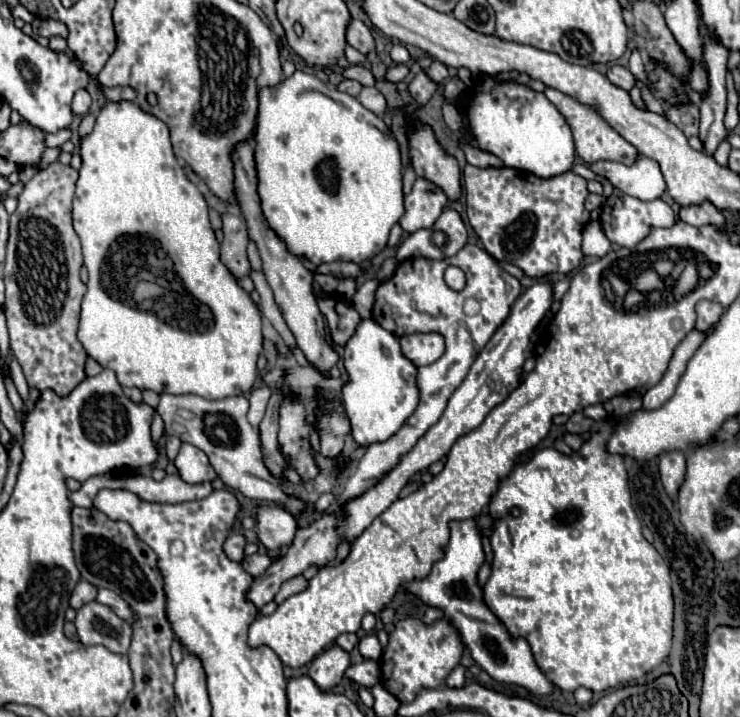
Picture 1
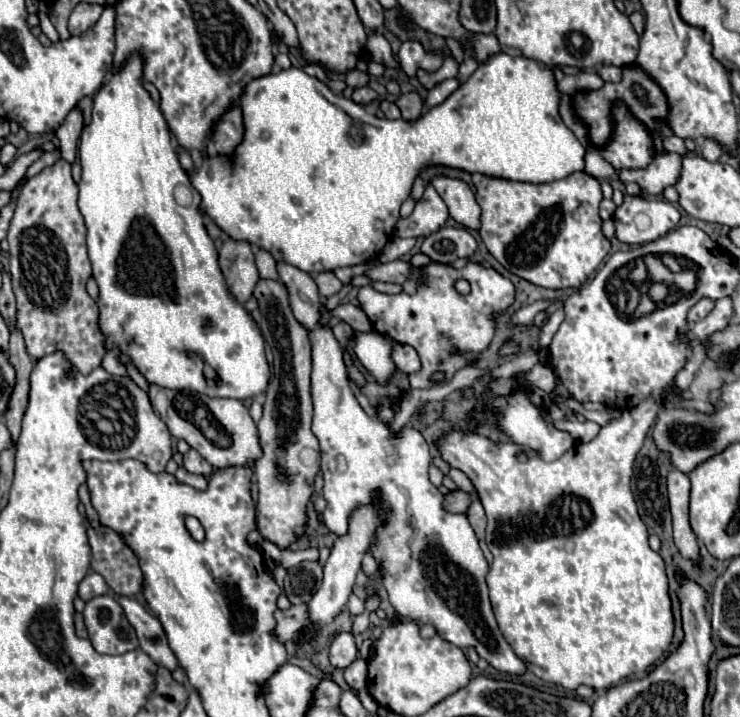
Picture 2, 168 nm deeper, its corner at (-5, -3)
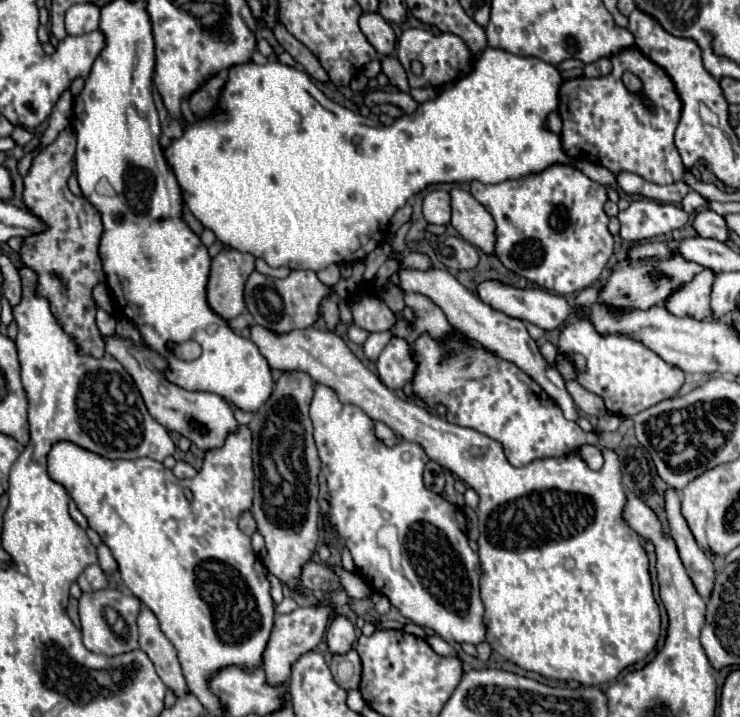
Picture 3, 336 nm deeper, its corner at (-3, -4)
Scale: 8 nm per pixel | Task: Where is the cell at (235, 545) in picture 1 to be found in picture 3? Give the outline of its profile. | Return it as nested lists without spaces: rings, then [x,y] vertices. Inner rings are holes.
[[[244,511],[244,513],[240,515],[238,527],[240,527],[240,531],[244,531],[246,535],[252,535],[252,533],[256,531],[256,523],[254,523],[254,517],[252,517],[250,511]]]

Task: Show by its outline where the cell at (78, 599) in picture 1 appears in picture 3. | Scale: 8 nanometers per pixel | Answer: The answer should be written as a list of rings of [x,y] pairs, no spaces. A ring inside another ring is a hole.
[[[90,565],[80,573],[78,585],[82,591],[98,591],[98,589],[108,587],[108,581],[106,581],[104,571],[98,565]]]

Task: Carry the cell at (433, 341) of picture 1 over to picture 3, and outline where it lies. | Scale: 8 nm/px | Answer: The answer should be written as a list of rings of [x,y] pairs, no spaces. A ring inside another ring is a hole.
[[[392,337],[386,349],[382,351],[376,369],[378,369],[378,377],[388,389],[392,391],[402,389],[412,379],[416,369],[410,345],[400,337]]]

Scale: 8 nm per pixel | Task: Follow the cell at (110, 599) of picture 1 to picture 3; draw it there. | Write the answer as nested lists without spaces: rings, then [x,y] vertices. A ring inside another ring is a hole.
[[[142,607],[138,615],[138,631],[140,631],[140,649],[146,651],[146,655],[152,659],[156,673],[164,681],[164,685],[176,695],[184,697],[188,695],[188,685],[182,675],[182,667],[178,663],[176,649],[172,643],[166,639],[166,635],[160,631],[156,615],[148,609]]]

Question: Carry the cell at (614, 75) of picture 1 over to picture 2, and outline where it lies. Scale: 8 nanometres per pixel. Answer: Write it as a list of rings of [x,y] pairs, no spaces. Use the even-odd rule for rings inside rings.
[[[600,66],[598,74],[604,82],[620,82],[622,80],[622,68],[618,68],[618,66]]]

